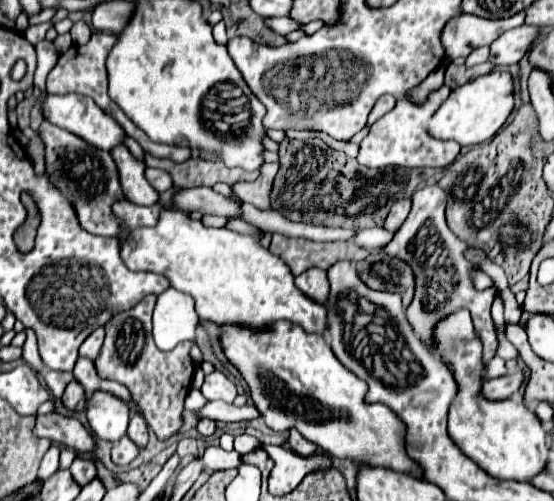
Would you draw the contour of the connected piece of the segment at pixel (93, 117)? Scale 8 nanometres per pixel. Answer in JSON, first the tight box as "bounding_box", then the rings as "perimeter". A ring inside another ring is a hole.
{"bounding_box":[42,94,124,150],"perimeter":[[[48,94],[44,100],[42,100],[42,116],[44,120],[84,138],[86,142],[94,144],[96,148],[102,148],[102,150],[110,150],[114,148],[116,144],[122,144],[122,138],[124,138],[124,130],[120,128],[120,124],[116,120],[112,120],[112,116],[108,116],[104,110],[100,110],[96,106],[96,102],[88,96],[80,96],[80,94],[62,94],[62,96],[56,96],[56,94]]]}

